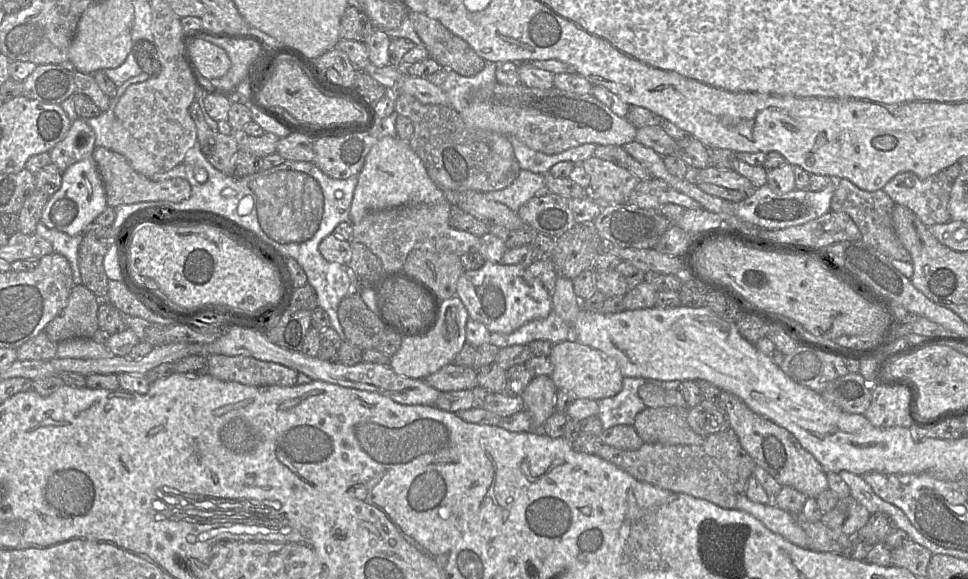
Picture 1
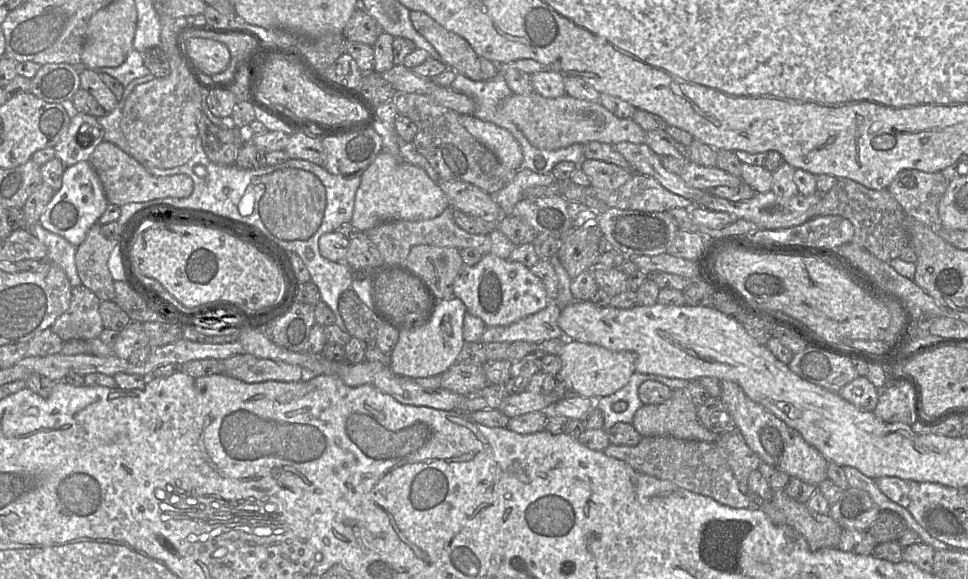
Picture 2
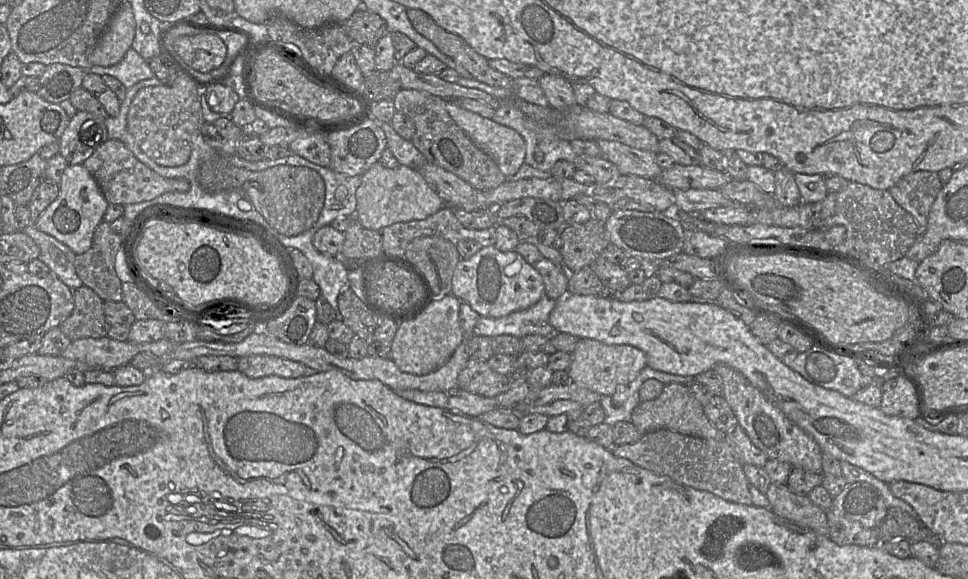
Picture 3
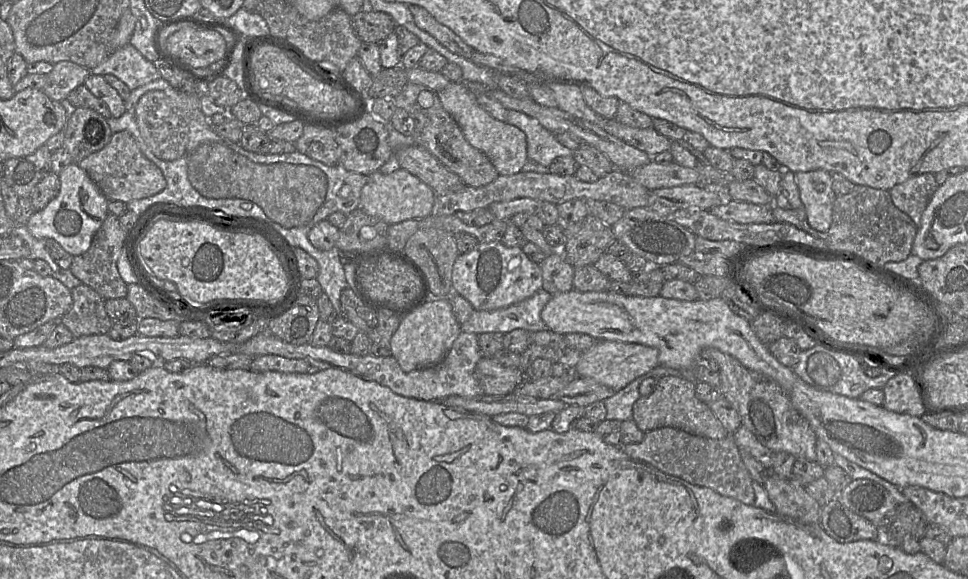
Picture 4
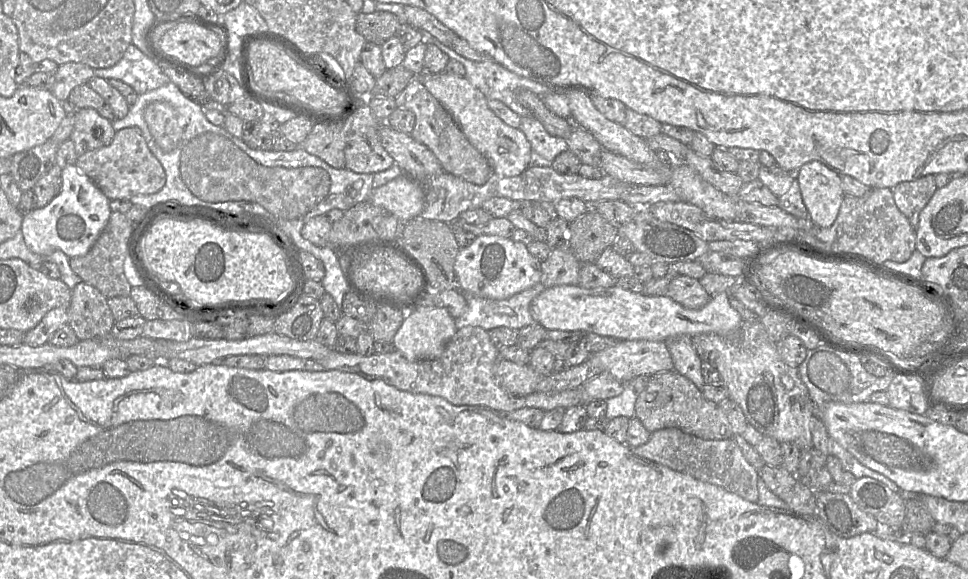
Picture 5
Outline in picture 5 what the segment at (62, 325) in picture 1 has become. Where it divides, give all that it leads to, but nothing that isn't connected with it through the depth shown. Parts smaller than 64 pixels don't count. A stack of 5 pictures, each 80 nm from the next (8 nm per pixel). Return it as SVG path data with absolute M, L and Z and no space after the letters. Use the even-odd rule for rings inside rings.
M82 281L72 289L68 325L79 340L106 337L114 323L108 299L97 288Z

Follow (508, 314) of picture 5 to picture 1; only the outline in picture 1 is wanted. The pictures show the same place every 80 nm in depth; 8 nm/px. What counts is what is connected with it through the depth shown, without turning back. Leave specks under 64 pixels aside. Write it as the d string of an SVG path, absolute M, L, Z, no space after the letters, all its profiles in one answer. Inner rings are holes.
M552 309L546 318L532 320L511 333L491 333L489 343L498 348L506 348L512 345L528 345L536 340L546 340L554 345L571 338L571 326Z

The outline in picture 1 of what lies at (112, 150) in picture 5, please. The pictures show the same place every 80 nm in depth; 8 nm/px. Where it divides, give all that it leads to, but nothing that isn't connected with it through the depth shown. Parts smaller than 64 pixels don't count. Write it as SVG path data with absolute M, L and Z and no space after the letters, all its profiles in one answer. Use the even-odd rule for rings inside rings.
M95 147L92 158L96 162L103 182L107 206L117 207L153 201L179 203L191 196L191 186L187 180L172 178L165 181L152 181L150 178L137 173L121 154L110 149Z

